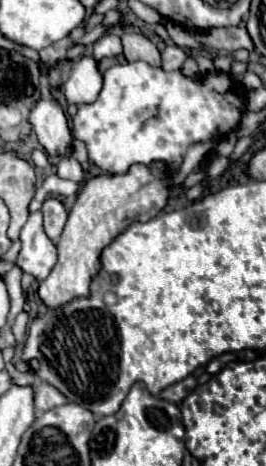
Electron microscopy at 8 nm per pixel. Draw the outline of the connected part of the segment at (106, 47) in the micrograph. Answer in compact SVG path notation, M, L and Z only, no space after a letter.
M103 35L99 41L95 41L95 49L93 49L93 57L97 61L101 61L103 57L115 57L123 51L121 41L117 35Z

